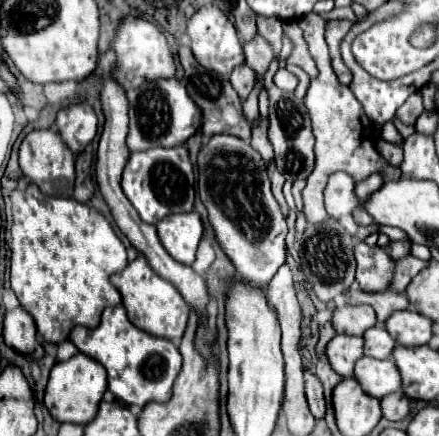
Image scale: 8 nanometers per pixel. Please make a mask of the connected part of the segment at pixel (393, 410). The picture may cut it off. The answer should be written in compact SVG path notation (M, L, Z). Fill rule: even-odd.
M401 390L385 396L381 400L381 406L383 406L383 416L387 420L403 420L411 412L411 402L409 402L409 398Z

